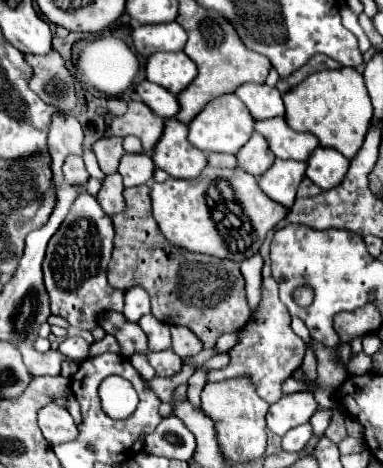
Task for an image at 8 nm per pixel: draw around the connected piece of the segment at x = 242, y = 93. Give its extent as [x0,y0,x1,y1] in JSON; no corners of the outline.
[234,84,284,120]

